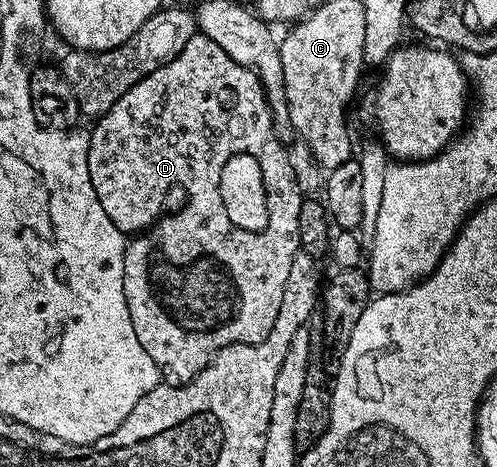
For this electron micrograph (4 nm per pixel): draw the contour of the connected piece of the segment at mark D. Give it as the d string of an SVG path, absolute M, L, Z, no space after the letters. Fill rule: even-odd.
M201 36L188 40L180 56L156 68L156 72L144 76L140 84L128 88L128 92L124 92L124 96L112 104L106 115L93 123L88 144L88 176L92 180L96 200L100 200L100 208L108 212L108 220L112 220L112 224L116 224L116 228L120 228L120 232L128 239L124 256L124 296L128 300L132 328L136 328L136 340L140 340L140 348L152 356L152 364L156 364L165 385L188 384L213 360L219 350L236 344L256 344L264 340L264 336L272 332L272 324L276 324L276 312L280 312L280 300L284 296L284 283L288 281L292 256L300 253L300 208L304 201L302 190L298 187L298 174L278 137L279 131L275 127L270 107L266 105L266 94L262 91L262 82L256 72L236 64L236 60L232 60L232 56L228 56L220 44ZM237 154L255 158L264 176L264 192L268 196L268 224L260 231L245 230L231 224L220 200L220 172L227 160Z

